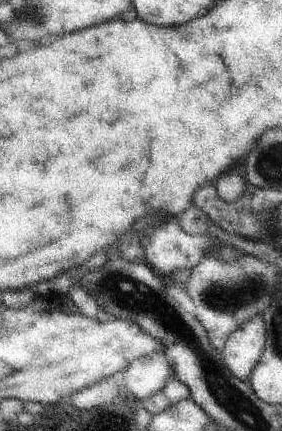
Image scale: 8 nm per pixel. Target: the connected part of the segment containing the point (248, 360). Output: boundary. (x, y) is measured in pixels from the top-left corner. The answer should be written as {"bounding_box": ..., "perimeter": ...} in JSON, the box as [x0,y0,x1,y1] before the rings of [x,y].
{"bounding_box":[220,315,266,381],"perimeter":[[[257,315],[231,333],[220,351],[227,368],[242,381],[247,381],[257,366],[266,343],[264,316]]]}

